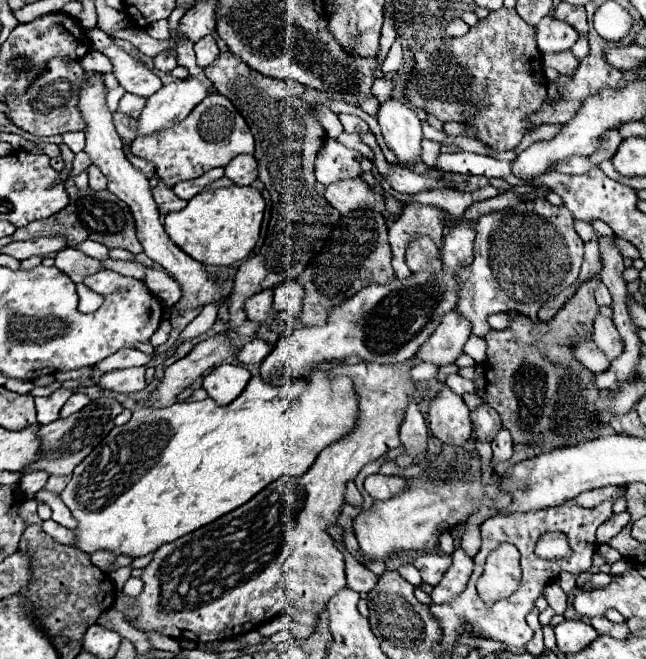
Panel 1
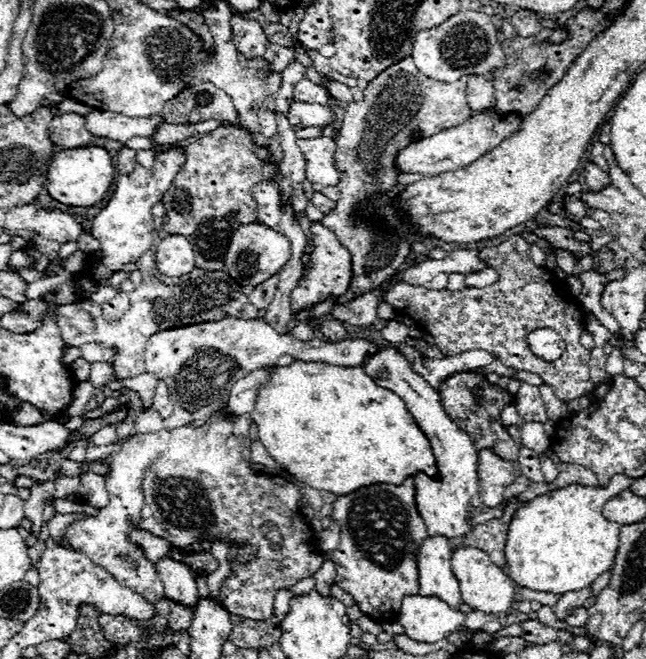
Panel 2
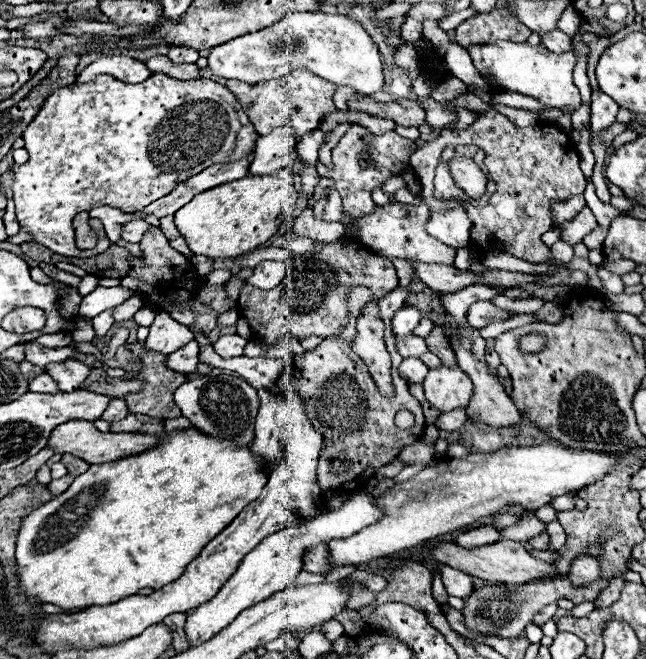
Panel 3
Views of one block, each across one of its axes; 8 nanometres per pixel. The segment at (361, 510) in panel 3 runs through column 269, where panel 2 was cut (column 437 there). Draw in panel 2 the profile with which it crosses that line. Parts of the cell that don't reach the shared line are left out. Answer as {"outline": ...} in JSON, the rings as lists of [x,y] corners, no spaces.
{"outline":[[[432,536],[426,538],[422,550],[418,552],[418,578],[420,578],[420,594],[436,596],[444,600],[450,608],[460,610],[462,596],[460,584],[450,570],[452,550],[448,546],[448,538]]]}

